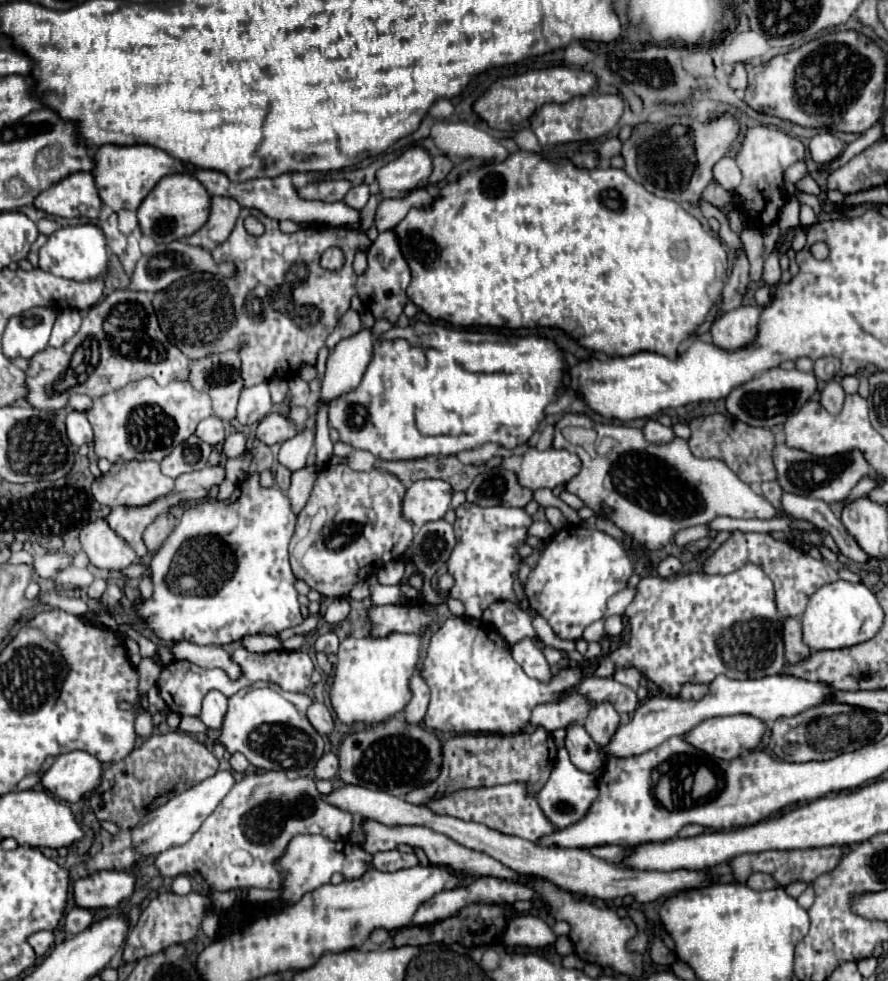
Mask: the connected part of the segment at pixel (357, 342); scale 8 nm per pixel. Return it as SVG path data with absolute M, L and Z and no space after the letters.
M361 330L357 336L341 340L327 360L327 370L323 376L321 400L331 402L333 398L353 390L359 386L363 372L373 354L373 338L371 330Z

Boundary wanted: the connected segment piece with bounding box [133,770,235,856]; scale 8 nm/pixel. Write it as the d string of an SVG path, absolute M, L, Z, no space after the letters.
M219 770L215 776L205 778L203 782L195 784L193 788L177 794L175 798L171 798L167 804L151 810L145 814L145 818L137 824L137 828L133 828L133 844L141 854L161 854L173 846L181 846L185 842L191 840L193 832L197 832L197 828L201 828L201 824L205 822L207 816L211 816L217 808L217 804L227 796L227 792L233 788L235 778L229 770Z

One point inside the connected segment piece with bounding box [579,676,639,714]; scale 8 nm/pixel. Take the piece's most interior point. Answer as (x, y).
(624, 699)

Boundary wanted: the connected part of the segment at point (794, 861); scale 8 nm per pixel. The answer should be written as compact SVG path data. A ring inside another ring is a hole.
M843 846L809 848L809 850L769 850L769 852L759 852L759 854L735 856L733 860L729 860L729 866L733 870L735 880L741 884L745 884L753 872L763 872L763 874L771 874L775 882L785 888L793 882L813 882L817 876L825 872L833 872L833 868L839 864L843 854L845 854ZM793 870L795 870L795 878L793 878Z

